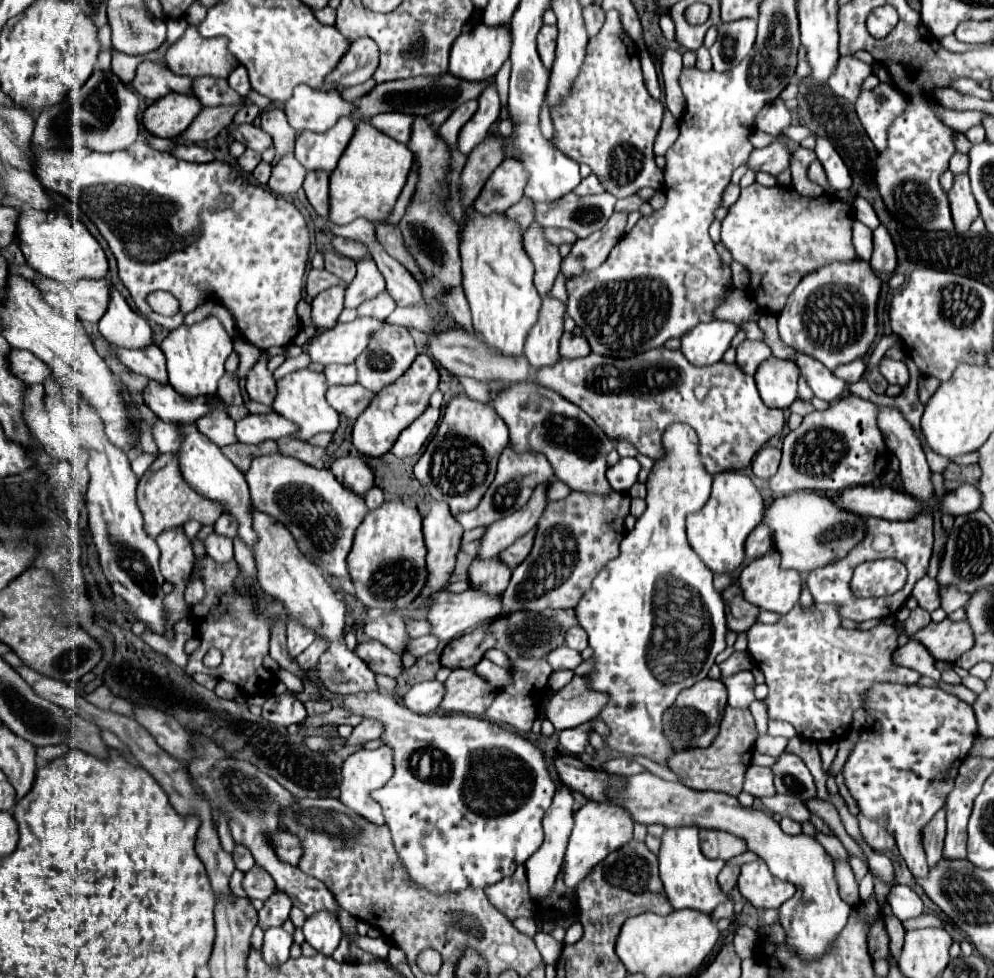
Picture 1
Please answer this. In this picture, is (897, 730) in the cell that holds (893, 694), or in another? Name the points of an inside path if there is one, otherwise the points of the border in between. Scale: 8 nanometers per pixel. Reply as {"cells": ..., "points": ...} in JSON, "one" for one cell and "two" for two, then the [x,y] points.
{"cells":"one","points":[[898,724]]}

